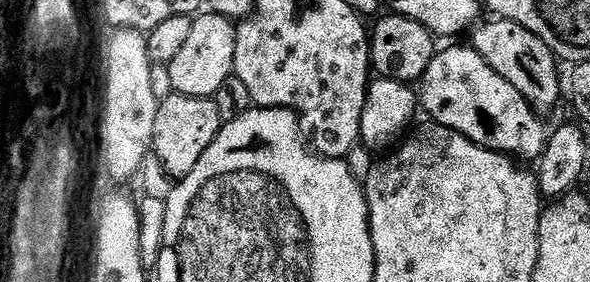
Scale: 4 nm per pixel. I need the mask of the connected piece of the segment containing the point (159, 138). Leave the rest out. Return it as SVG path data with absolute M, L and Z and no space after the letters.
M172 94L157 106L153 152L159 156L159 161L171 177L186 176L191 174L191 170L195 170L195 162L203 158L207 146L215 142L215 138L221 133L221 125L219 106L215 106L212 98Z

